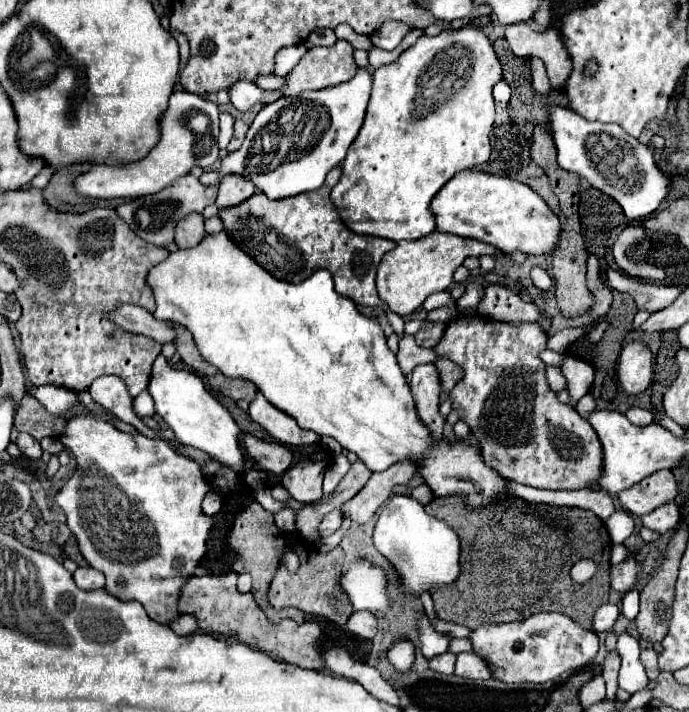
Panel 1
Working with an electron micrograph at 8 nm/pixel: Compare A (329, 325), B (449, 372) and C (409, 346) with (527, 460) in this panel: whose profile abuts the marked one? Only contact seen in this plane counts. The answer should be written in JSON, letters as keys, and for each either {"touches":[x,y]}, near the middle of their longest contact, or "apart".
{"A":{"touches":[489,465]},"B":{"touches":[458,367]},"C":{"touches":[434,353]}}

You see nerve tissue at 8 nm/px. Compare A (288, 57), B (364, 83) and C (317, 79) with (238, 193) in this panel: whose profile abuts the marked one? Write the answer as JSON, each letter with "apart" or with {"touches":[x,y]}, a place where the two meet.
{"A":"apart","B":{"touches":[243,176]},"C":"apart"}

